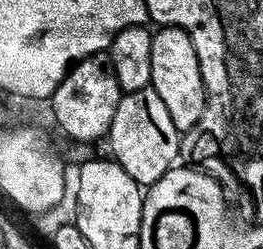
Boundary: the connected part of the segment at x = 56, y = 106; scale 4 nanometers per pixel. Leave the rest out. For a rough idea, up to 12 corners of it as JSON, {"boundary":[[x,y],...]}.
{"boundary":[[103,59],[79,60],[50,97],[80,144],[103,141],[121,95]]}

